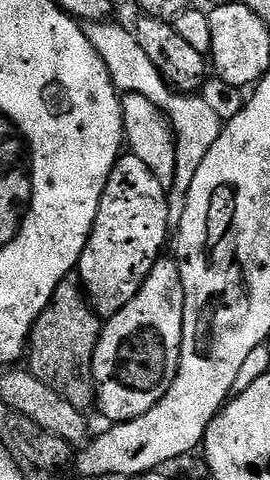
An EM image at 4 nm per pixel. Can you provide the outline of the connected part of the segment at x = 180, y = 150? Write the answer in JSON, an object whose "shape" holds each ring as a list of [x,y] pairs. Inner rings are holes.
{"shape":[[[90,22],[85,25],[86,36],[92,42],[96,54],[104,58],[114,80],[114,87],[119,93],[142,94],[148,101],[154,102],[160,111],[166,113],[177,140],[176,170],[173,188],[169,189],[170,227],[176,230],[180,226],[180,218],[184,218],[184,206],[188,206],[188,190],[192,190],[192,182],[196,179],[196,170],[200,170],[200,162],[204,162],[208,150],[212,150],[212,142],[220,138],[222,125],[231,120],[243,108],[246,96],[241,89],[228,86],[217,76],[207,79],[198,94],[183,94],[174,91],[165,78],[152,66],[148,54],[136,42],[133,31],[129,27],[121,28],[115,22]]]}

